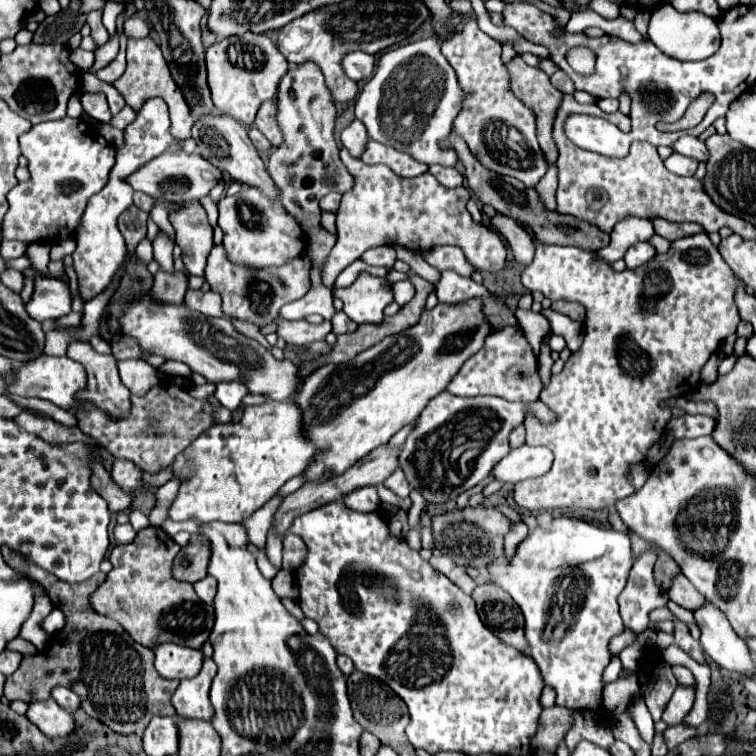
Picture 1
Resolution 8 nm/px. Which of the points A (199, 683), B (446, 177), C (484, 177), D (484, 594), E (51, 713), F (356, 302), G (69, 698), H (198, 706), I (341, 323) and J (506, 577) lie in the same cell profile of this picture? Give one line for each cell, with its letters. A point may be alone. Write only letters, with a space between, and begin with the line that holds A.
A H
B
C
D
E
F
G
I
J

